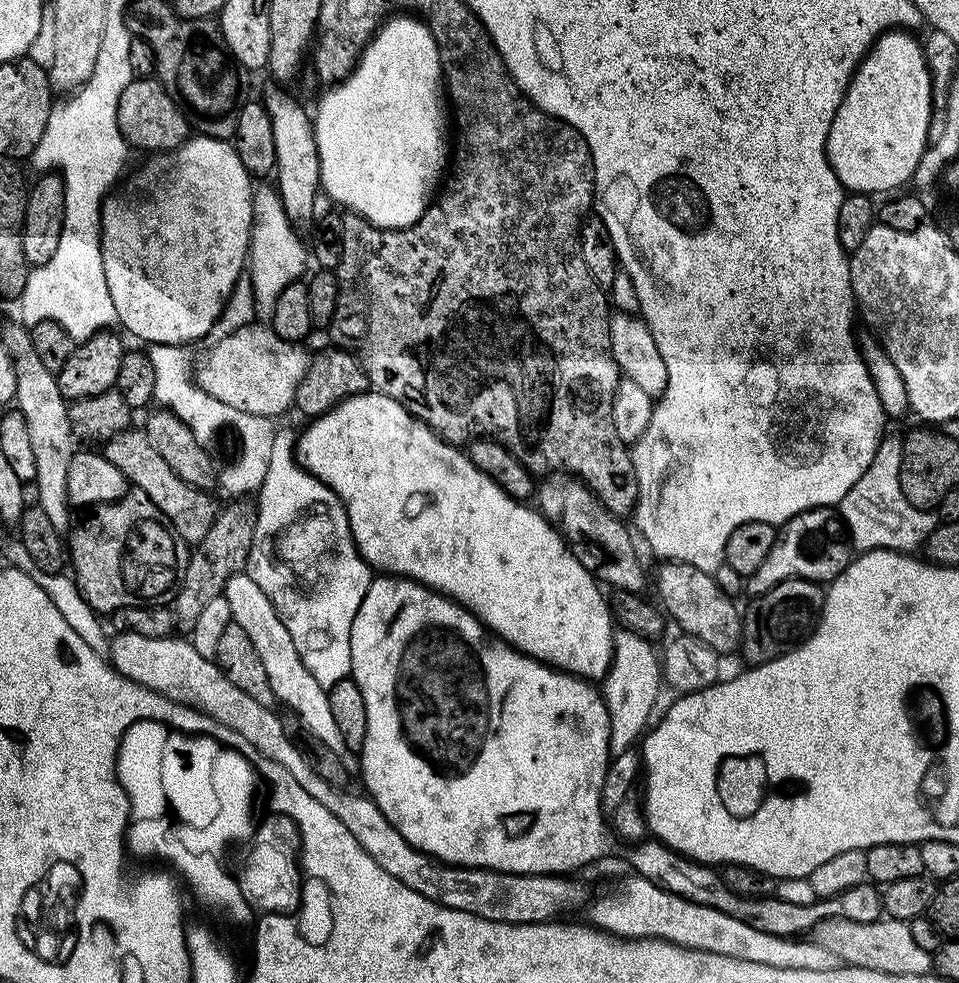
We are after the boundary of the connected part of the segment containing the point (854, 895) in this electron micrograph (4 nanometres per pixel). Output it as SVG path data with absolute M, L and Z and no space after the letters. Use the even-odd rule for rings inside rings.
M640 842L635 845L636 853L632 856L635 875L649 880L654 886L666 890L675 896L686 898L695 904L710 906L714 910L722 910L722 914L730 914L746 926L754 926L754 930L762 930L762 934L800 938L811 933L812 927L820 920L839 918L850 922L874 922L882 916L882 896L877 885L865 882L846 890L841 896L829 896L817 899L810 906L797 906L795 902L782 902L774 894L753 898L739 896L730 886L726 886L723 875L715 867L700 864L696 860L688 860L680 853L667 848L659 842Z

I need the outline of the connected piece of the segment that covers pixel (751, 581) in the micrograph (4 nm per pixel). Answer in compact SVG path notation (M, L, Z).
M835 507L811 508L802 514L794 514L776 533L776 541L770 555L754 574L747 577L746 592L755 598L766 594L783 580L815 580L831 582L854 558L854 547L845 524Z

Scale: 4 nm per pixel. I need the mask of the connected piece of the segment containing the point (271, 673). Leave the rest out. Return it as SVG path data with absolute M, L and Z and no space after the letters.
M237 574L228 579L222 595L226 602L230 602L232 623L242 626L242 630L250 634L250 642L254 642L254 651L258 658L262 658L262 666L270 678L270 690L274 690L277 701L281 705L289 704L300 715L311 739L321 740L330 746L330 750L343 753L342 730L338 730L338 722L334 722L334 714L330 714L328 689L316 681L310 670L306 670L306 662L302 662L298 646L294 646L294 638L290 638L290 630L286 630L286 622L278 618L278 610L274 610L274 602L262 594L262 586L258 586L258 582L246 574Z

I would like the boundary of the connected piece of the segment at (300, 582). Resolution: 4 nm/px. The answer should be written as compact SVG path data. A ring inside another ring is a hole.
M338 501L338 510L341 510L338 516L336 516L334 508L324 502L320 502L320 506L316 510L318 512L304 508L302 510L304 514L298 514L292 520L287 520L285 524L279 525L278 531L275 533L276 542L274 542L274 535L270 538L270 546L272 552L276 554L276 560L282 560L280 574L286 576L282 580L298 596L318 596L318 592L322 592L326 588L326 582L332 574L338 542L344 540L344 542L348 542L350 548L356 548L343 502Z

